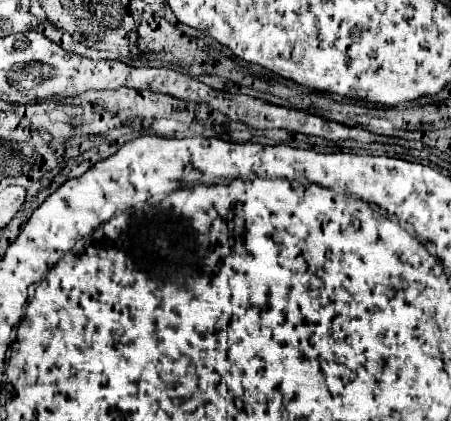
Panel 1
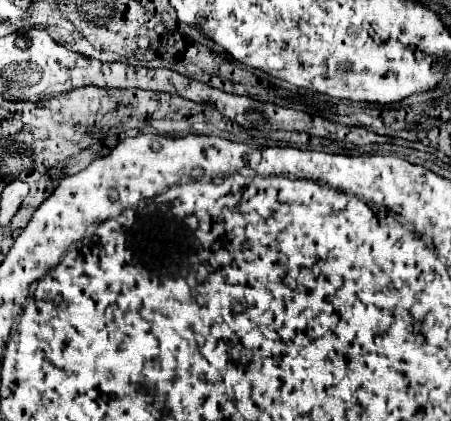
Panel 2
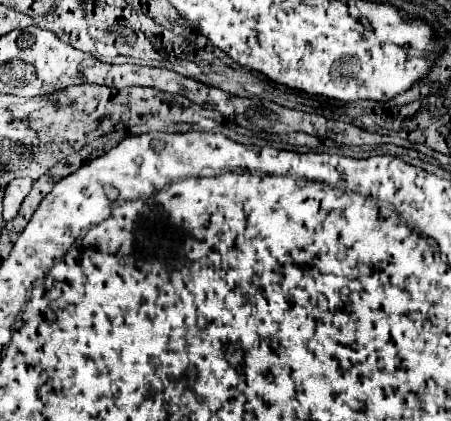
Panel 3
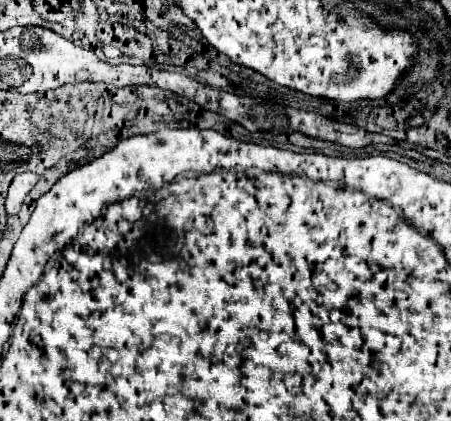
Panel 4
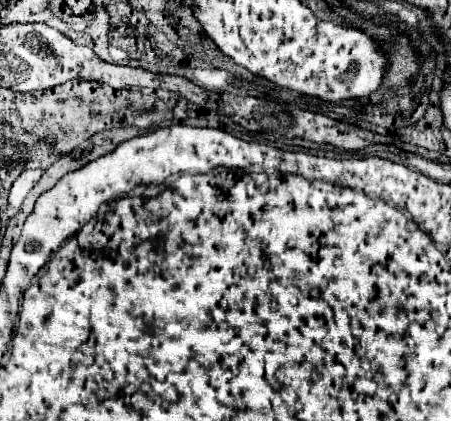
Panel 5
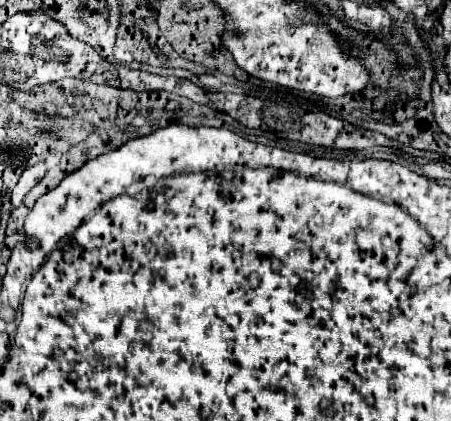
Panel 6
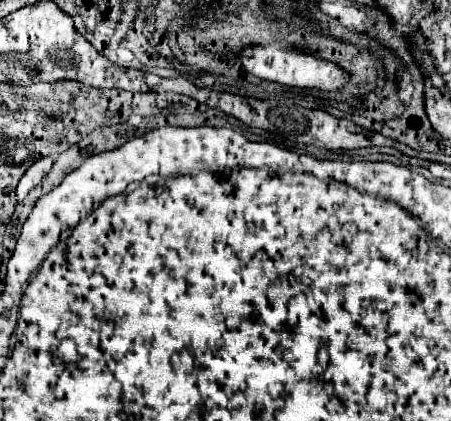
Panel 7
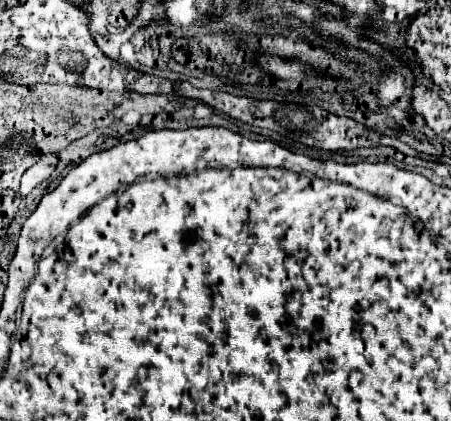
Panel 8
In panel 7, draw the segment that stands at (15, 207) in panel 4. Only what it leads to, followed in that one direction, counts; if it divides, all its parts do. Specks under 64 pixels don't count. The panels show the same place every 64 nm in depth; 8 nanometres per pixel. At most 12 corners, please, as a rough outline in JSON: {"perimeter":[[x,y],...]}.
{"perimeter":[[50,156],[36,160],[24,172],[18,188],[18,200],[24,200],[36,184],[52,170]]}

